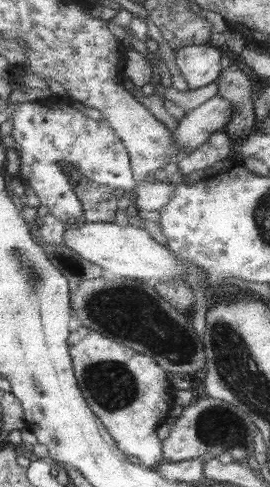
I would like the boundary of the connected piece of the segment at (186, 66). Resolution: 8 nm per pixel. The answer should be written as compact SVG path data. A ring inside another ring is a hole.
M187 46L177 51L176 64L181 71L189 90L208 86L219 69L219 53L213 46Z

